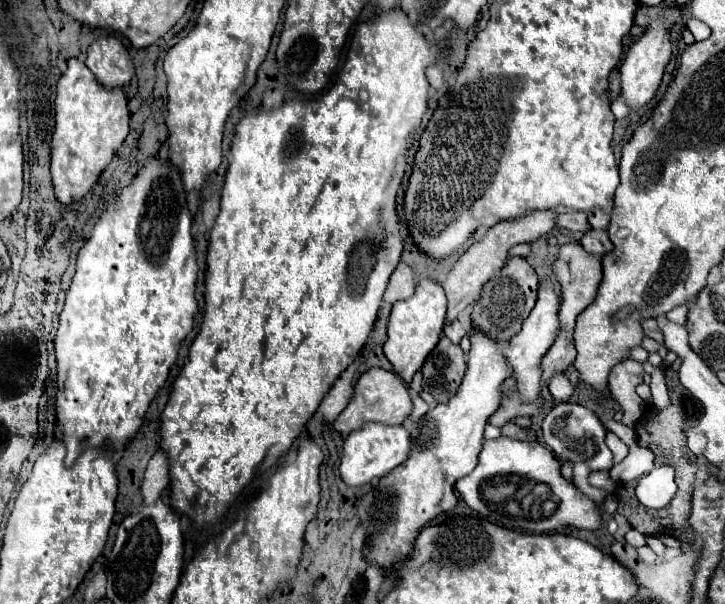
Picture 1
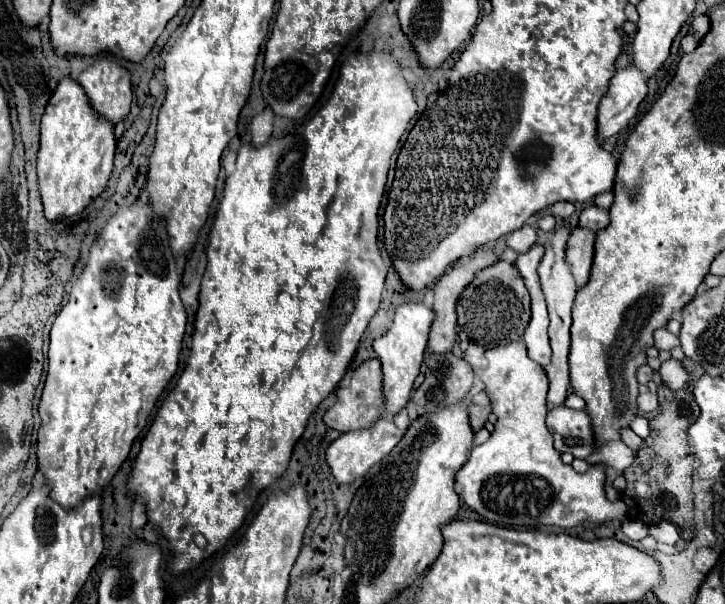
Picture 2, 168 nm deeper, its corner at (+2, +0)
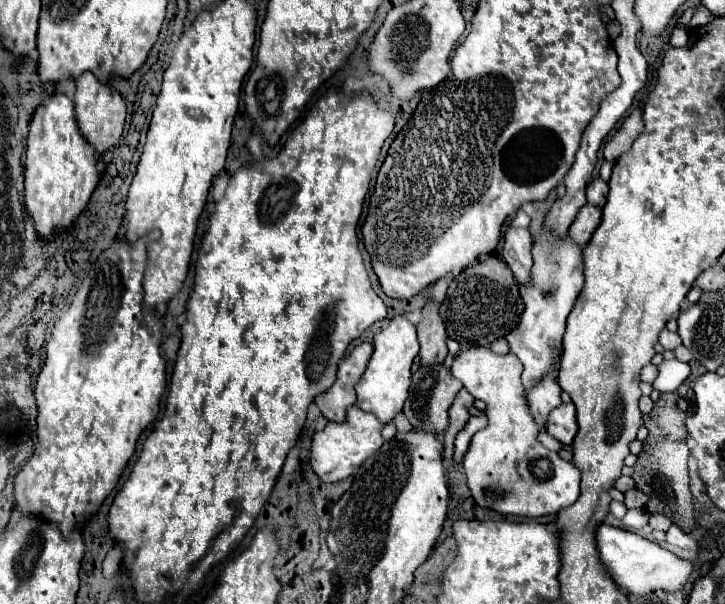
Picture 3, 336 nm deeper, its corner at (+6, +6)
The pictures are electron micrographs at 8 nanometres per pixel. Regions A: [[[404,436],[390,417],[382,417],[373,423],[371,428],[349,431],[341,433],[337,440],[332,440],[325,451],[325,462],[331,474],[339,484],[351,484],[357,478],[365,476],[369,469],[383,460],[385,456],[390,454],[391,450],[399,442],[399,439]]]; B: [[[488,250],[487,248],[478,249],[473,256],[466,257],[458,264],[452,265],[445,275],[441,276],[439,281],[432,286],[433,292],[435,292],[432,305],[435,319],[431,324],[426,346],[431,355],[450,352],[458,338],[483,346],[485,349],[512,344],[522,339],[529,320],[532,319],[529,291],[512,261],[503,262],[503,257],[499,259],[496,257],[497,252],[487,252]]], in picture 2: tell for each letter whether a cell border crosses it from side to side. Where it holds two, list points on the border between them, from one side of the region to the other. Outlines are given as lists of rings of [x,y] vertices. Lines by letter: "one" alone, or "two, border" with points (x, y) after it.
A: one
B: two, border (498, 261), (479, 269), (456, 299), (455, 331), (458, 337)

